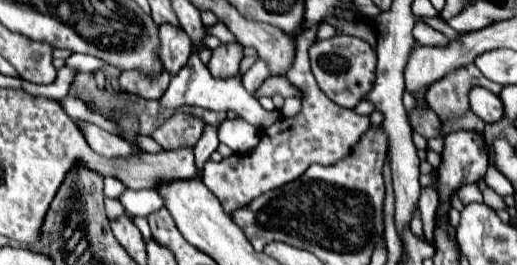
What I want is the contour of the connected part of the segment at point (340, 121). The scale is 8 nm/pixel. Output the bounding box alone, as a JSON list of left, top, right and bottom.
[202,25,370,213]

